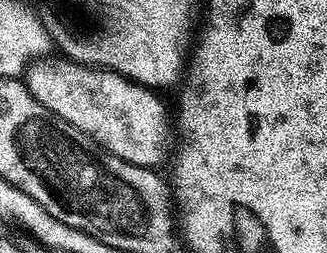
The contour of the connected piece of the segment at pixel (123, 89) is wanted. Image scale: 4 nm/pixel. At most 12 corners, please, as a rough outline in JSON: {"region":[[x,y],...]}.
{"region":[[108,70],[28,73],[48,112],[137,168],[169,156],[154,91]]}

